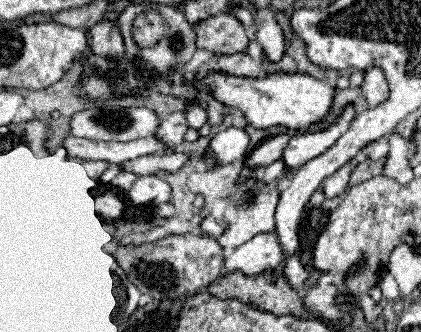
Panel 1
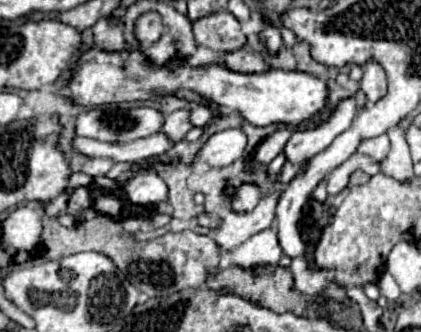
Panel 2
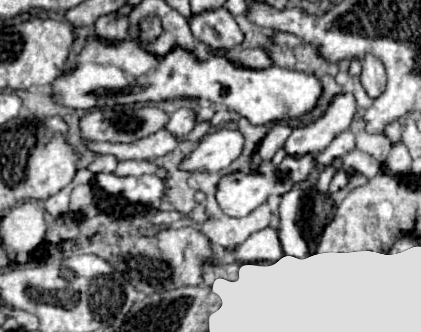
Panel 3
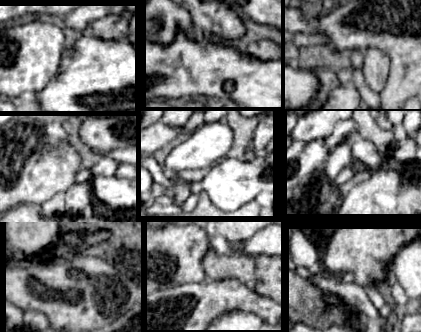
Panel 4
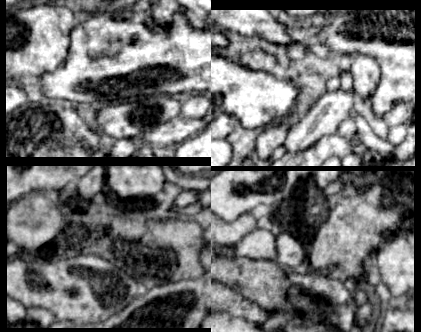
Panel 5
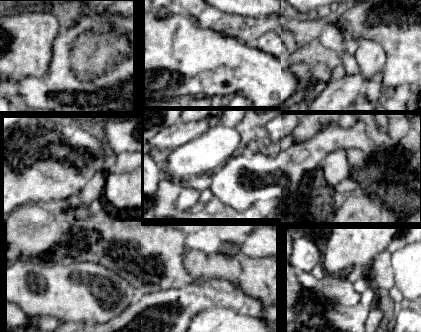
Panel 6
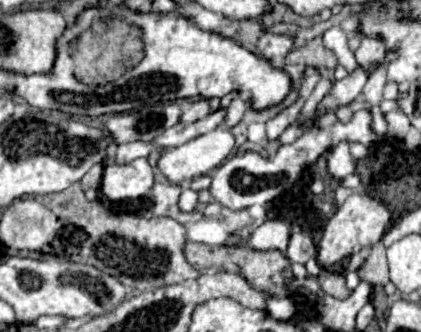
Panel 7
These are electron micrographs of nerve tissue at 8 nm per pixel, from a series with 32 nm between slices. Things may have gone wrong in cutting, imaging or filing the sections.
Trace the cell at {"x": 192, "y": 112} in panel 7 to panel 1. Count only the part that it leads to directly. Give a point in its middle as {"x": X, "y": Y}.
{"x": 172, "y": 131}

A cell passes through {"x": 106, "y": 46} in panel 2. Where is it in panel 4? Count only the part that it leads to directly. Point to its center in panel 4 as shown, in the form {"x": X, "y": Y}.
{"x": 109, "y": 29}

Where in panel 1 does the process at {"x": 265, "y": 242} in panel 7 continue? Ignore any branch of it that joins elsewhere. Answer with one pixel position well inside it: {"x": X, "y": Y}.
{"x": 263, "y": 254}

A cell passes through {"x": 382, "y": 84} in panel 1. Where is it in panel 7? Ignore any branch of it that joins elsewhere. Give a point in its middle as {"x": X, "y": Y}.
{"x": 371, "y": 53}

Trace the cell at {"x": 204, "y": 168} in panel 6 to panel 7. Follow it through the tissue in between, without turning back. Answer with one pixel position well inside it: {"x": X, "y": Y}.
{"x": 199, "y": 158}

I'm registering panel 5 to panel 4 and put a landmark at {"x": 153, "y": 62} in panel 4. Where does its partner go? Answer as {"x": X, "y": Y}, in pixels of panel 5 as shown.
{"x": 154, "y": 58}

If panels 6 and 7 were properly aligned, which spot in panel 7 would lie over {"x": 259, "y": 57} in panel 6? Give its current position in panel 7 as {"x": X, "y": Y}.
{"x": 255, "y": 62}

